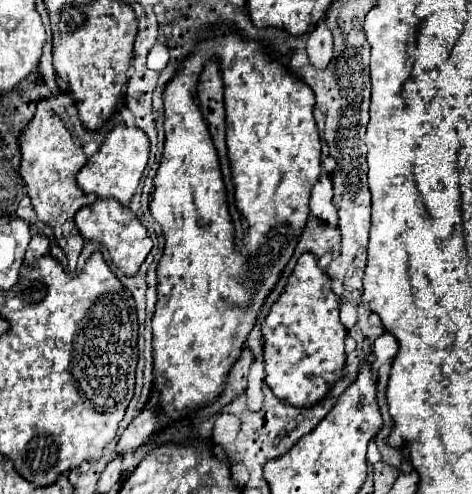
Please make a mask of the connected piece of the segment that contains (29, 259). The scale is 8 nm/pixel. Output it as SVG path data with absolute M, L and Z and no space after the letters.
M35 234L29 242L29 250L25 252L25 264L33 264L41 256L45 256L47 252L49 252L49 238L43 234Z

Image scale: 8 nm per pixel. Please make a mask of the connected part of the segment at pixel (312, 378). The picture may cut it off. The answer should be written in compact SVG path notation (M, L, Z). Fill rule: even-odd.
M303 254L297 260L293 274L289 276L287 288L281 298L273 304L269 316L263 322L263 338L265 338L265 384L273 390L279 400L293 404L297 408L315 406L325 398L325 394L333 388L333 384L341 378L345 368L345 336L347 330L339 320L339 296L329 288L329 276L325 270L317 266L317 258L313 254Z

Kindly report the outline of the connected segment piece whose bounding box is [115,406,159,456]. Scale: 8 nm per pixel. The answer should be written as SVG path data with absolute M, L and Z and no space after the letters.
M149 406L127 426L127 430L121 434L119 442L117 442L117 448L115 448L115 454L127 454L127 452L133 452L137 450L141 444L147 444L149 436L153 434L155 430L155 424L159 422L157 418L157 412L149 410Z

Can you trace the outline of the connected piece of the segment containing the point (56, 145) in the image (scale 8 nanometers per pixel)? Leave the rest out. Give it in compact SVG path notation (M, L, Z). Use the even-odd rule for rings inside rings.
M53 110L35 112L35 116L29 120L23 134L19 136L19 148L21 148L21 164L23 164L19 174L27 184L33 208L37 216L53 228L57 244L67 254L69 270L75 270L77 256L83 248L83 238L73 218L79 208L95 202L93 194L83 194L83 190L77 186L77 180L75 180L77 172L87 162L87 156L83 154L81 144L77 144L77 140L71 136L67 126Z

